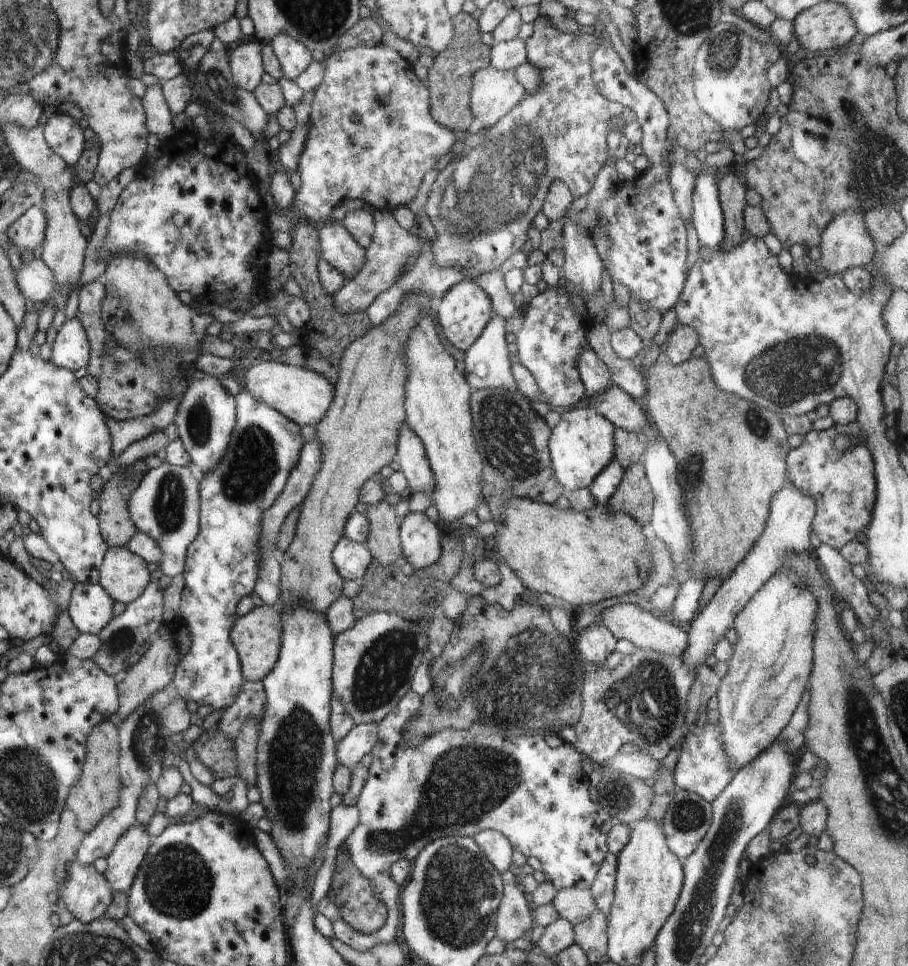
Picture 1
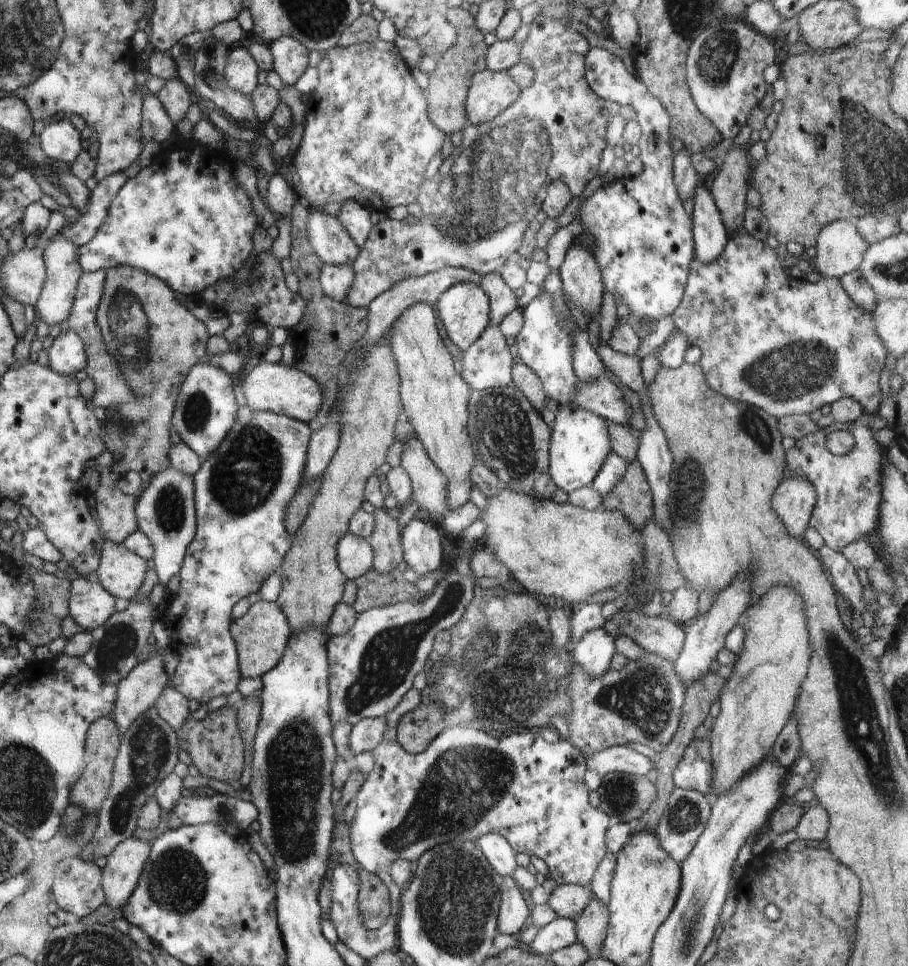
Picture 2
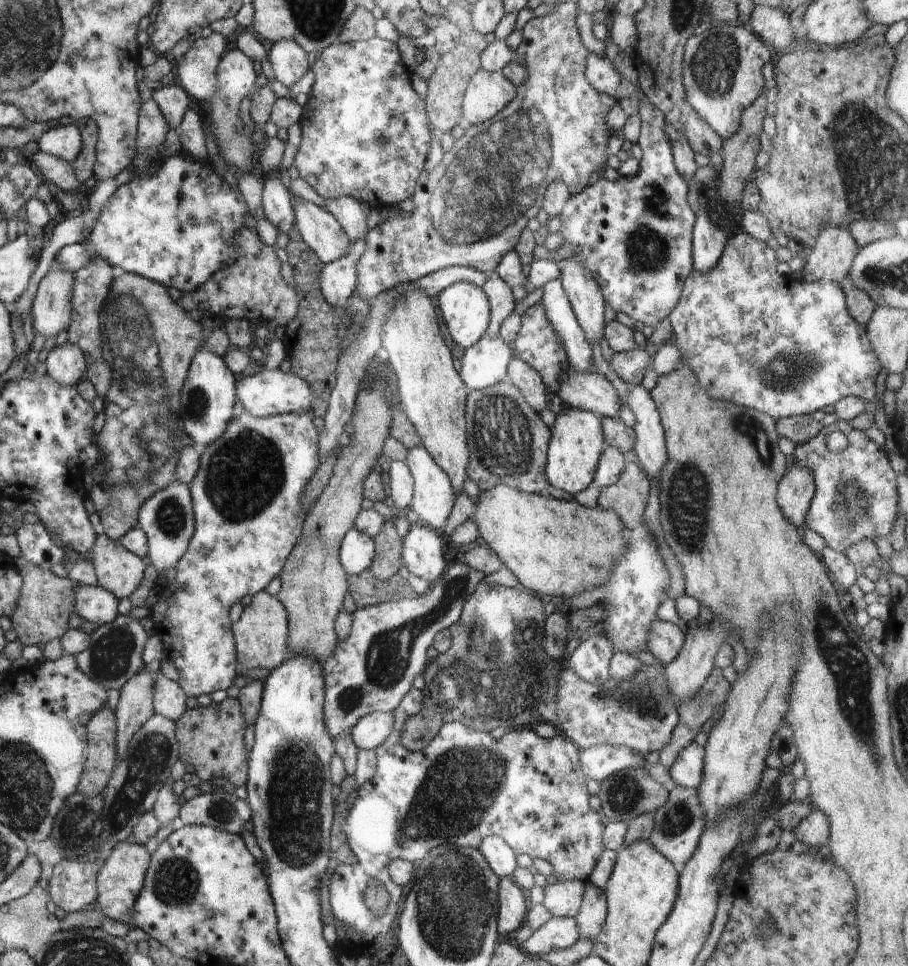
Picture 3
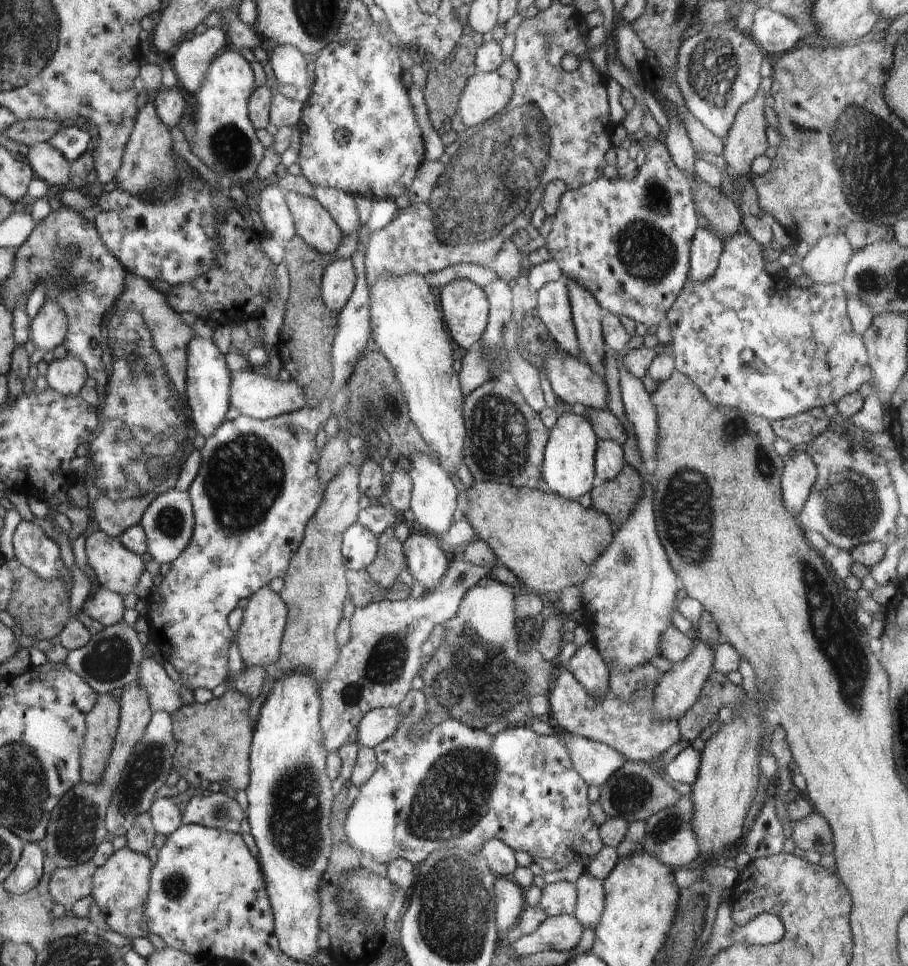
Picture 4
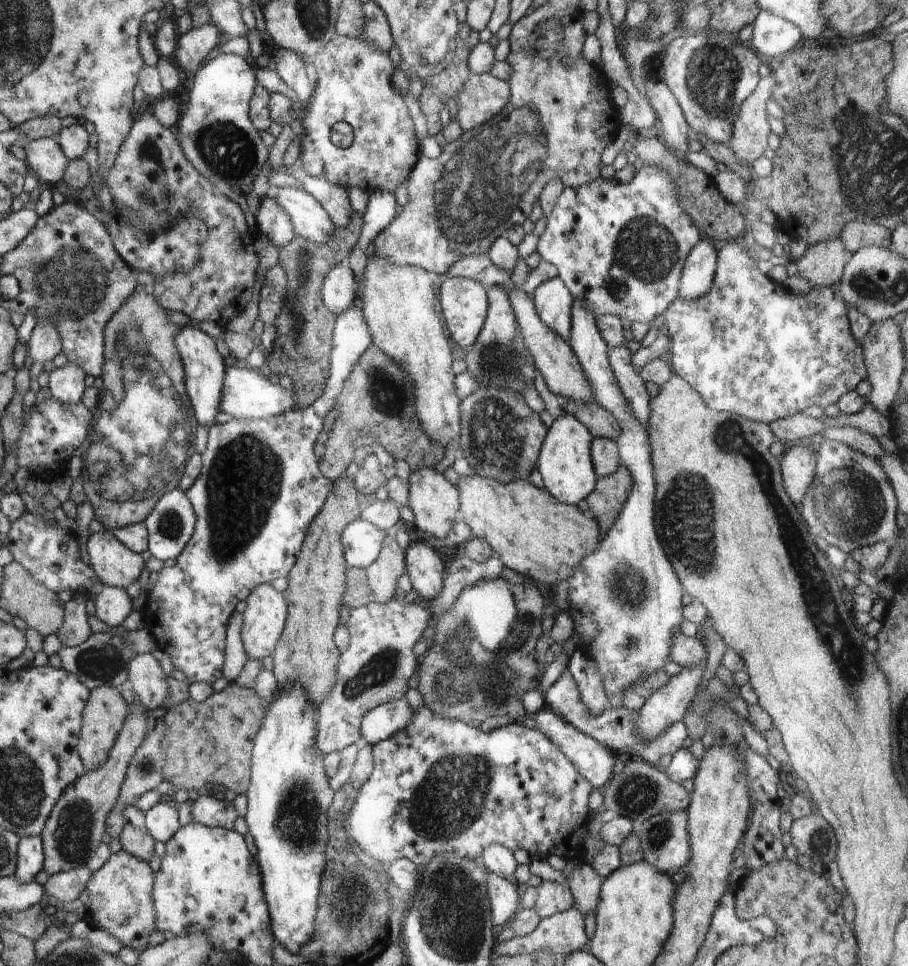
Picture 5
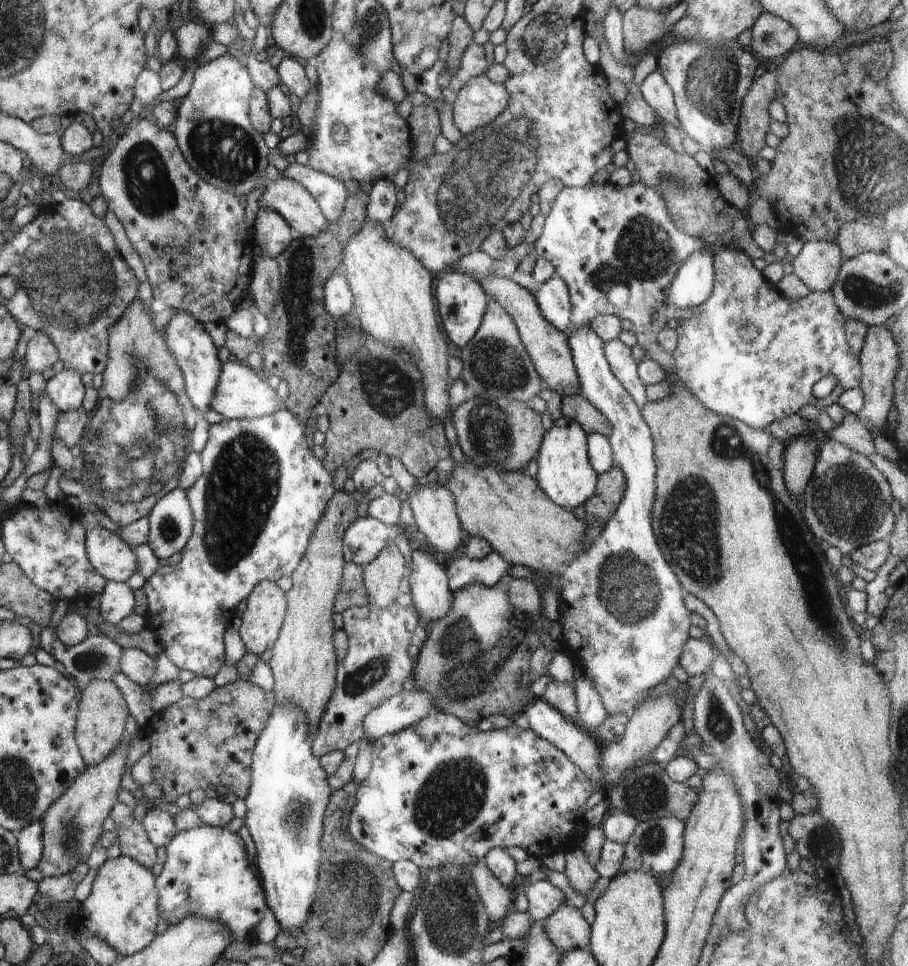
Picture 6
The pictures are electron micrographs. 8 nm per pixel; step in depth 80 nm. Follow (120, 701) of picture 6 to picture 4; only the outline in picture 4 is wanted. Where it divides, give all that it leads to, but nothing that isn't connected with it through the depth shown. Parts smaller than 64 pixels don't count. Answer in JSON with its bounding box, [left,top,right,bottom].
[82,693,120,783]

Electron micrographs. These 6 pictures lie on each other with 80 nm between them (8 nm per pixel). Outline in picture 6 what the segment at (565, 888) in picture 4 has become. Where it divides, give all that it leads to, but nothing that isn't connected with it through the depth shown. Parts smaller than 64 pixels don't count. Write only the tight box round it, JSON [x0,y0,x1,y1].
[525,879,569,921]

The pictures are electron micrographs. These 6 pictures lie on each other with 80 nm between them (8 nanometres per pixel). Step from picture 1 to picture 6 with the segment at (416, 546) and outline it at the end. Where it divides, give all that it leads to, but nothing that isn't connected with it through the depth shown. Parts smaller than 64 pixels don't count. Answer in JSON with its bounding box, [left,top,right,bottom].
[409,549,453,621]

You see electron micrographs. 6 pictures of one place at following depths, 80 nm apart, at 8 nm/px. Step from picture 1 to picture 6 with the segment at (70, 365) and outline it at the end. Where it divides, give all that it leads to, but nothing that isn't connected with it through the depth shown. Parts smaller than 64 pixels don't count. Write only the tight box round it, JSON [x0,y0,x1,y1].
[45,369,84,412]

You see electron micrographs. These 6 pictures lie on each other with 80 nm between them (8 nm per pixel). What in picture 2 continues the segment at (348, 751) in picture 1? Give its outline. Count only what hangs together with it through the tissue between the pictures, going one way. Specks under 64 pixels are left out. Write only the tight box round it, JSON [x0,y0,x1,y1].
[349,716,385,756]

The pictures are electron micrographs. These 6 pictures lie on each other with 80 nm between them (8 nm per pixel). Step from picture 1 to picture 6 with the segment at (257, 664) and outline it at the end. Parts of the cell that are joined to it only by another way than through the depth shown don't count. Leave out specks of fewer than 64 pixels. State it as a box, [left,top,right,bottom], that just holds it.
[240,580,287,656]

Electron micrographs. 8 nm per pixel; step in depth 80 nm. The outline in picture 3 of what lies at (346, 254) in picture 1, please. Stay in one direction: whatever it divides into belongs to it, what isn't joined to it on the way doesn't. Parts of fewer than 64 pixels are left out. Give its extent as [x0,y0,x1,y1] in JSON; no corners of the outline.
[293,200,351,264]

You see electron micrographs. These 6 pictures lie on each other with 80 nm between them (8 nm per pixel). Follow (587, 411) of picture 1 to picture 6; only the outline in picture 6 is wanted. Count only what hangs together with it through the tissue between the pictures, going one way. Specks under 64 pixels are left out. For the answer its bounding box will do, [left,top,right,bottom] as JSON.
[537,417,597,510]

